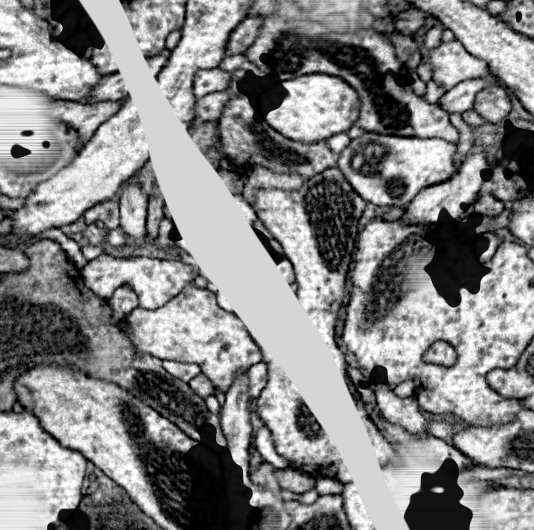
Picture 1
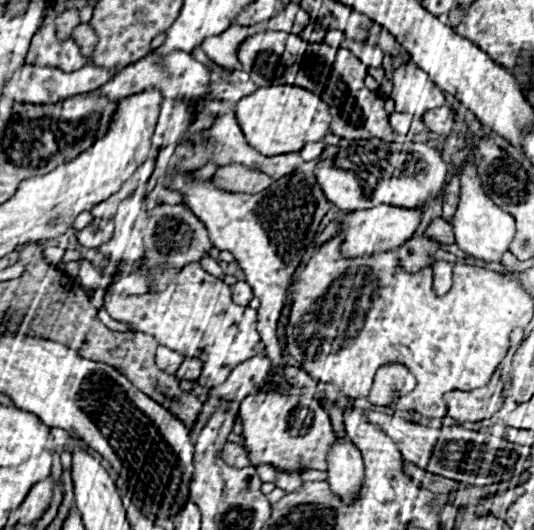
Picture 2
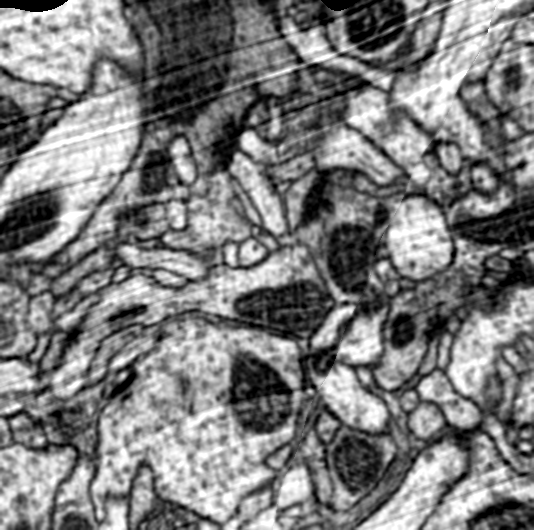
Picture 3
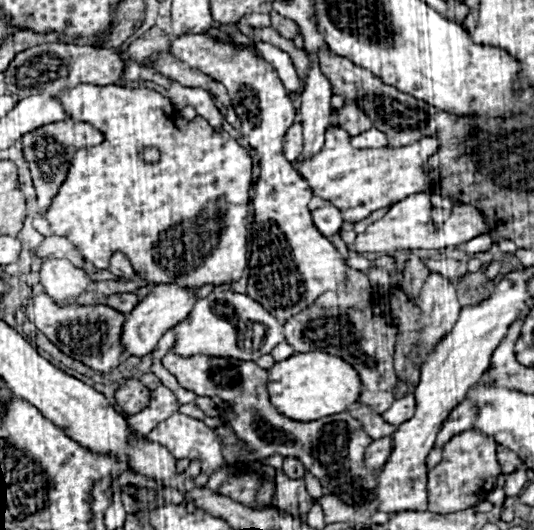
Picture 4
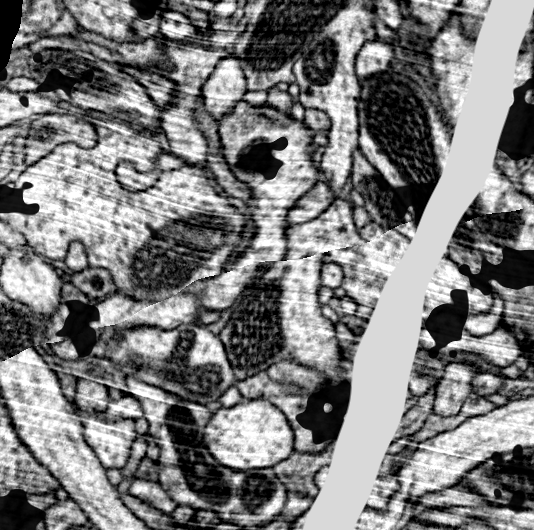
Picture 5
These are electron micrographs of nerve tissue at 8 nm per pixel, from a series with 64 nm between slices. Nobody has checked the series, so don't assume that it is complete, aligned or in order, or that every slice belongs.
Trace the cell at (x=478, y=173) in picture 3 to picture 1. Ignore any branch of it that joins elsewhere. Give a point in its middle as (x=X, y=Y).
(x=244, y=35)

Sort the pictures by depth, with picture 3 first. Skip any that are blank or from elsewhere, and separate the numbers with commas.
3, 4, 1, 5, 2

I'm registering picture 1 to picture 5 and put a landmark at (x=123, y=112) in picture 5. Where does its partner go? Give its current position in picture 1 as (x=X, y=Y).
(x=473, y=423)

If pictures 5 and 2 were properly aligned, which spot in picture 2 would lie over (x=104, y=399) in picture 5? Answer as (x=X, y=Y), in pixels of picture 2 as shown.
(x=431, y=120)

